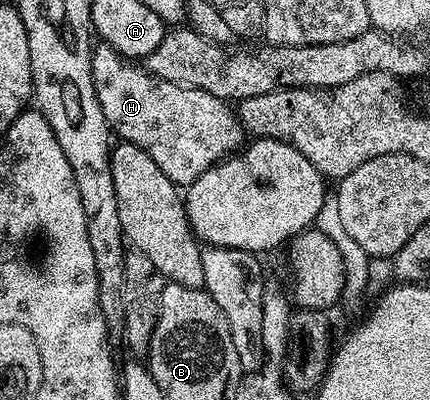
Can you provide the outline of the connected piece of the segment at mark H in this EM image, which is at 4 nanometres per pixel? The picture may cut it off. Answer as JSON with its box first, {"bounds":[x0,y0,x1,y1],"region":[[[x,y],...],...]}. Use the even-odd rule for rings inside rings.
{"bounds":[91,47,247,184],"region":[[[94,47],[91,74],[95,94],[99,94],[99,106],[103,106],[103,118],[107,118],[110,129],[116,135],[118,132],[124,143],[139,146],[139,150],[151,154],[155,166],[173,184],[194,184],[218,160],[236,153],[246,143],[247,133],[236,111],[226,101],[207,94],[207,90],[167,82],[133,64],[136,63],[120,56],[114,48]]]}

